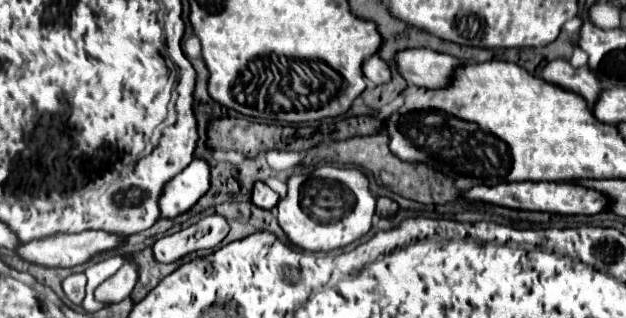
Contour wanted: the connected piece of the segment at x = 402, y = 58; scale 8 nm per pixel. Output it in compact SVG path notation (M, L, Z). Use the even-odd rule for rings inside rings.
M408 48L396 52L398 74L414 86L440 88L452 76L452 70L460 62L450 56L430 48Z

